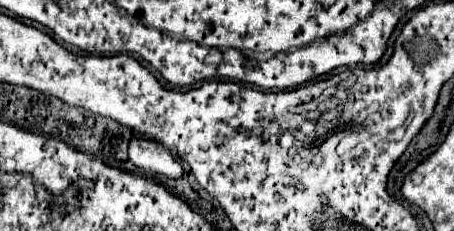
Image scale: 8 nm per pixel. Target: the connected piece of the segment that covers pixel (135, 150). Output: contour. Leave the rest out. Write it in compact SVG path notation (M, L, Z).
M138 139L130 141L130 161L146 171L166 175L170 179L182 177L182 165L174 159L174 155L156 141Z

